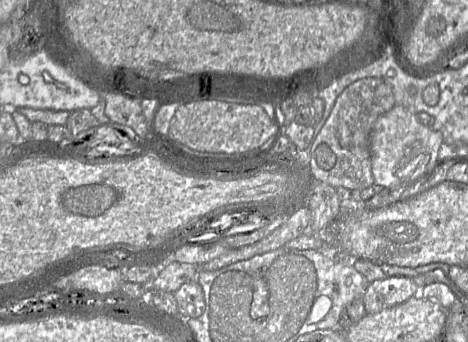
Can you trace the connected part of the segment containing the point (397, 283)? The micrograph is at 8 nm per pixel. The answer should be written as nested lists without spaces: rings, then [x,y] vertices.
[[[388,276],[368,284],[362,297],[366,314],[375,314],[383,309],[405,302],[417,291],[414,281],[405,276]]]

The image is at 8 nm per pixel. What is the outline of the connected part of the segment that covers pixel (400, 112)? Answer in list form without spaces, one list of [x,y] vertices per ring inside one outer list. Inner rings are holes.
[[[395,105],[375,122],[370,133],[371,171],[374,183],[385,188],[407,187],[423,179],[440,163],[442,133],[423,125],[416,115]]]

